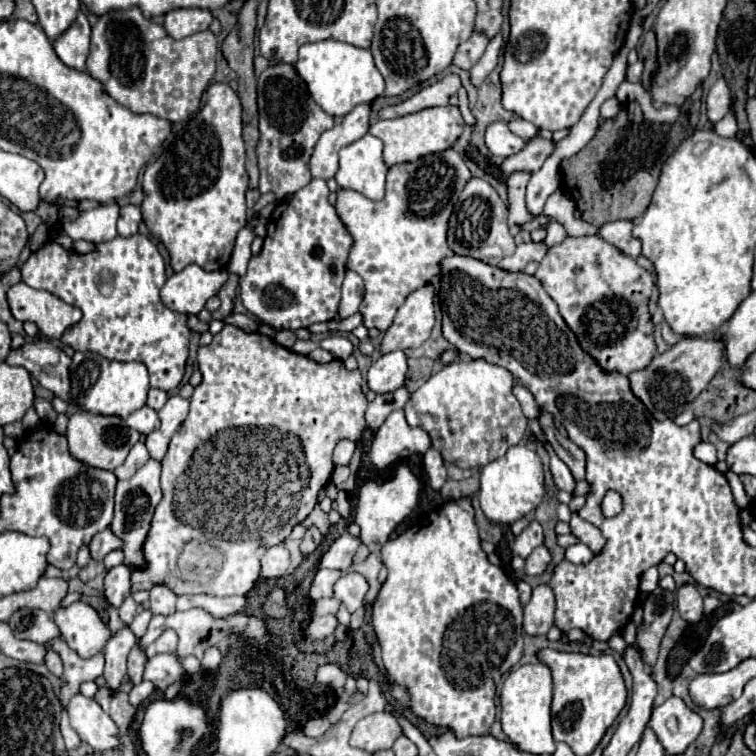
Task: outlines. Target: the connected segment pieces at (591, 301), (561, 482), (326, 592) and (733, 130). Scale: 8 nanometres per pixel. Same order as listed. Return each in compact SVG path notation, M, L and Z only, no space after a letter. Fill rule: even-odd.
M596 235L566 237L562 243L548 249L534 277L540 279L540 283L546 287L546 293L558 303L560 315L576 333L582 349L590 353L602 369L620 371L628 375L632 371L644 369L652 361L652 357L656 355L656 343L652 337L654 323L648 313L648 301L654 289L654 277L644 267L640 267L636 259L622 255L616 247Z
M544 441L544 447L546 447L548 455L550 455L550 471L552 471L552 477L554 477L556 487L558 487L558 489L564 489L564 491L568 491L568 493L572 493L576 481L572 479L570 469L566 467L566 463L562 463L562 461L558 459L558 455L554 453L554 449L550 447L548 441Z
M322 569L322 571L316 571L314 579L312 579L312 585L308 589L308 597L310 599L322 599L322 597L332 597L332 587L334 587L334 581L342 575L342 571L330 571L330 569Z
M730 111L724 119L720 119L718 123L714 123L714 131L720 137L734 137L738 133L738 125L736 125L736 115Z

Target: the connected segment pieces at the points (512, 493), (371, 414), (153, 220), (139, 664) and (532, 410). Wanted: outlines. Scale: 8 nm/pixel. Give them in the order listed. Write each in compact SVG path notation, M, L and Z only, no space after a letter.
M518 443L506 451L504 457L488 463L480 473L480 505L488 521L510 525L530 515L544 499L544 469L534 449Z
M406 385L396 389L396 391L384 393L384 395L376 395L376 399L370 401L368 409L366 409L366 425L368 425L368 429L378 431L378 427L386 421L386 417L396 409L402 409L408 399L410 399L410 393L408 393Z
M212 83L200 113L154 163L146 165L142 177L142 219L150 235L166 247L174 271L192 263L204 271L228 267L236 233L246 225L248 173L244 161L240 99L226 83Z
M136 645L130 655L128 655L128 677L134 685L138 685L142 681L142 671L144 671L144 663L146 663L146 655L144 651Z
M514 385L512 393L514 393L516 399L520 401L520 405L522 405L522 413L526 415L526 419L538 419L538 415L540 415L540 407L536 405L532 393L530 393L528 389L524 389L522 385Z

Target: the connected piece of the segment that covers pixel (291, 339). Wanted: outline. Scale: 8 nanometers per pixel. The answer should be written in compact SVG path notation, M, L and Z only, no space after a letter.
M284 329L275 335L274 340L278 344L290 349L296 342L297 337L292 330Z

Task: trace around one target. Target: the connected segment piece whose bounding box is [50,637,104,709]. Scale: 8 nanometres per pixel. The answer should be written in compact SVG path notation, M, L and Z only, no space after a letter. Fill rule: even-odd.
M60 637L54 639L50 645L52 645L54 651L60 653L62 661L64 661L62 681L64 681L66 687L60 687L58 699L62 703L62 709L66 709L66 703L70 701L70 697L74 697L76 693L80 693L80 685L84 681L94 681L94 679L102 677L102 671L104 671L104 653L100 651L98 655L94 655L90 659L82 659Z

